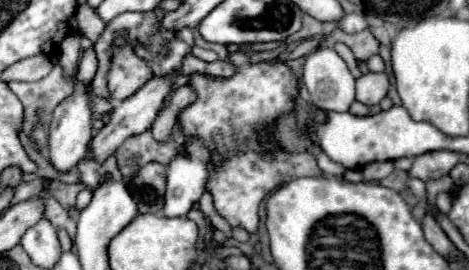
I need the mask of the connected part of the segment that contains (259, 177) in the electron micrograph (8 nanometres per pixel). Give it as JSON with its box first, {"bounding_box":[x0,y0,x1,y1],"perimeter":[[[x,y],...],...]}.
{"bounding_box":[178,52,322,232],"perimeter":[[[242,52],[230,54],[230,62],[238,66],[238,72],[226,80],[210,80],[208,76],[194,74],[190,86],[198,98],[186,106],[178,116],[178,126],[188,134],[200,138],[210,152],[216,148],[220,156],[228,154],[230,162],[218,170],[210,164],[208,190],[214,198],[216,212],[228,220],[230,226],[240,226],[254,232],[258,226],[258,206],[262,198],[276,190],[280,184],[300,176],[322,176],[316,166],[316,158],[310,154],[286,154],[268,140],[268,124],[280,114],[292,108],[296,96],[296,80],[286,64],[248,64],[248,56]]]}

